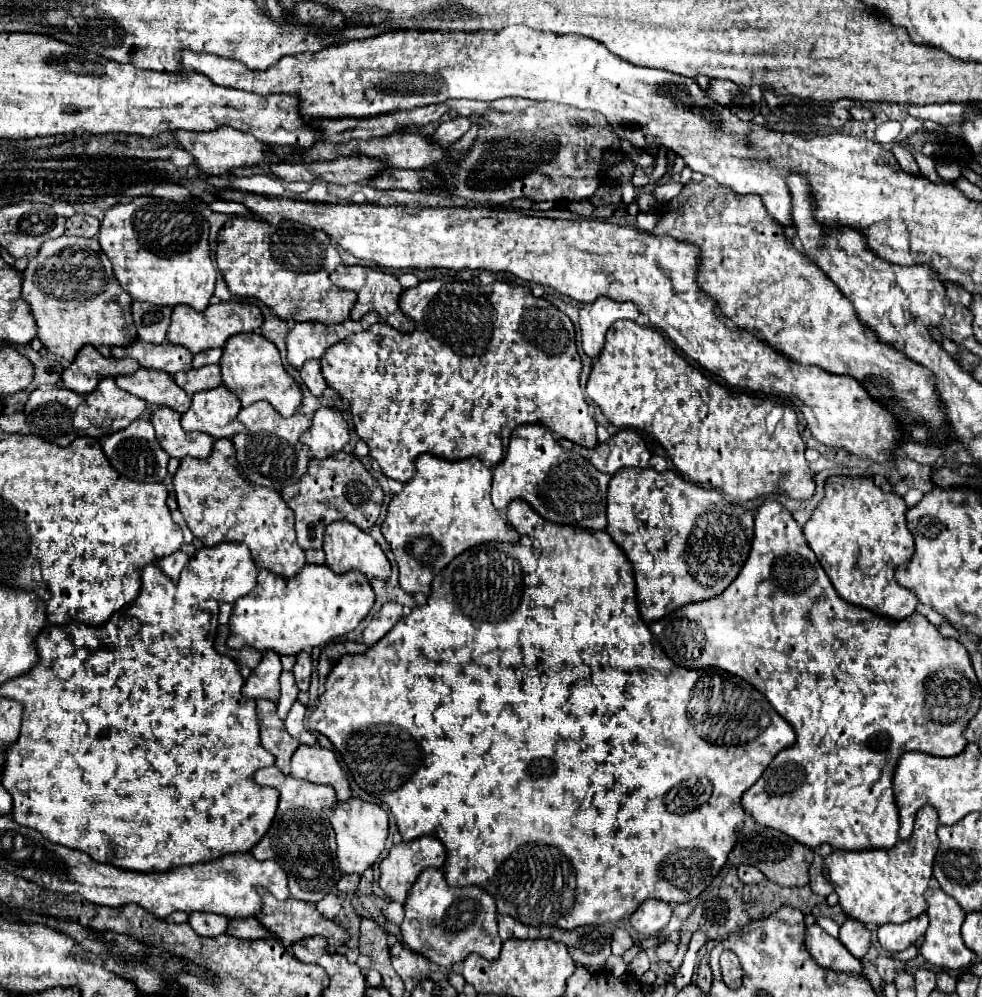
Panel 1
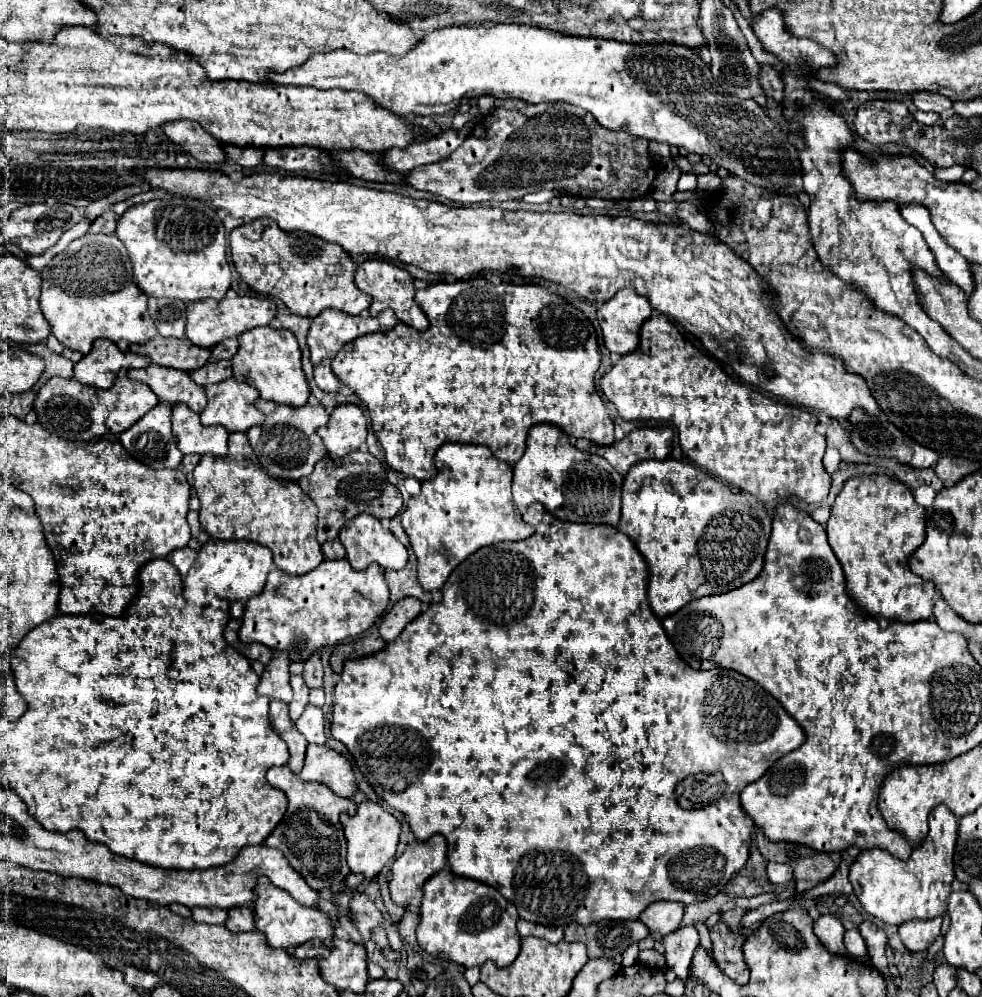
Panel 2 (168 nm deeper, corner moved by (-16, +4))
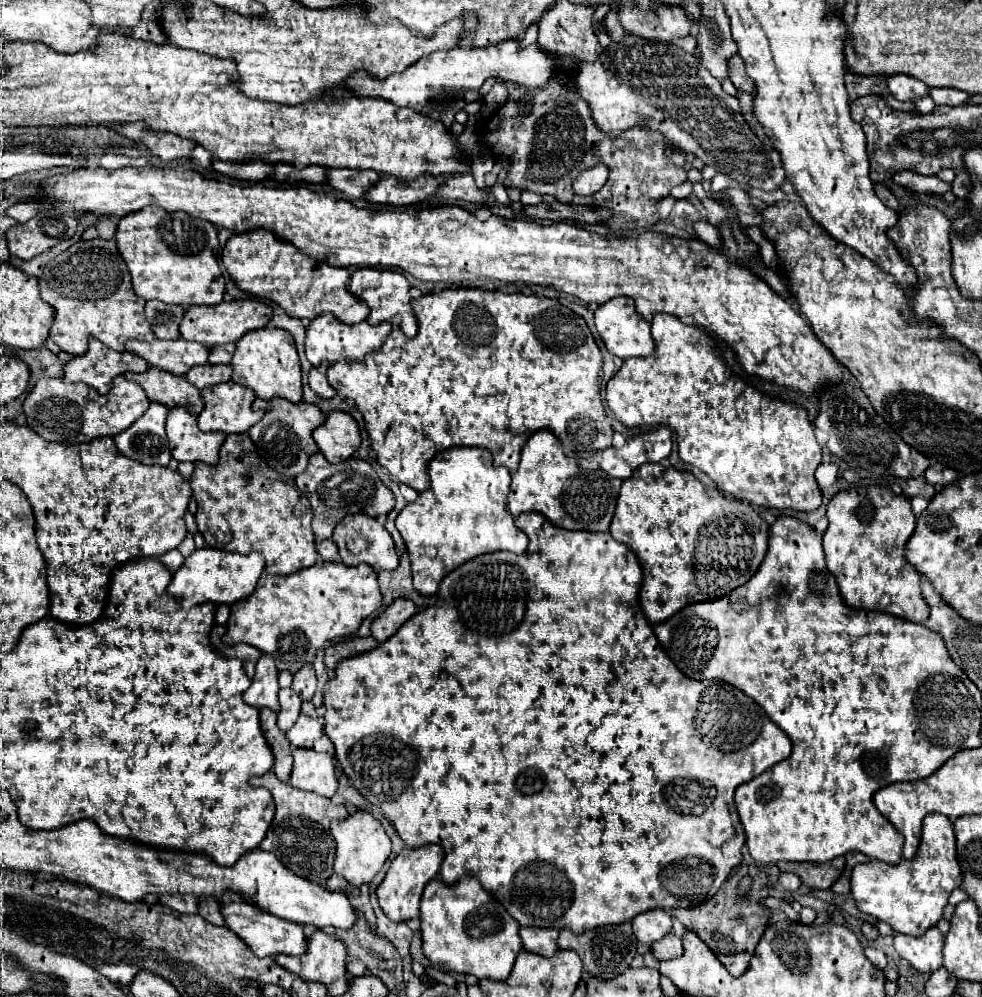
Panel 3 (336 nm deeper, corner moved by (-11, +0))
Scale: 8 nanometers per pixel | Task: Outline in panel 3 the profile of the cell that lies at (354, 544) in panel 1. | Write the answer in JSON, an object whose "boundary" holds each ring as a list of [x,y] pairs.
{"boundary":[[[347,514],[333,530],[333,540],[339,546],[339,556],[341,562],[347,566],[357,566],[361,562],[373,566],[375,570],[393,570],[399,564],[399,556],[393,544],[391,534],[387,528],[377,520],[367,514]]]}

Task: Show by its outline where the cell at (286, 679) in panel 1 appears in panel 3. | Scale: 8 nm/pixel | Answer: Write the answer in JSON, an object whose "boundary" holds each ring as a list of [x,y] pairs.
{"boundary":[[[283,688],[279,690],[279,704],[281,710],[277,714],[277,726],[281,732],[287,732],[301,714],[301,698],[291,688]]]}

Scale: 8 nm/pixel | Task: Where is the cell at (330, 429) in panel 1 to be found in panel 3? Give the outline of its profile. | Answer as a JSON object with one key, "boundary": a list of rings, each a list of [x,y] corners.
{"boundary":[[[333,410],[327,420],[313,430],[313,440],[327,462],[339,464],[359,448],[361,432],[357,420],[341,410]]]}

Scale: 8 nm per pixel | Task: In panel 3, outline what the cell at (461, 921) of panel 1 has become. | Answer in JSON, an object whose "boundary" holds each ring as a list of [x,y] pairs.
{"boundary":[[[439,878],[431,880],[421,898],[423,952],[431,964],[457,974],[507,980],[517,954],[523,950],[519,922],[481,886],[477,878],[463,878],[449,886]]]}

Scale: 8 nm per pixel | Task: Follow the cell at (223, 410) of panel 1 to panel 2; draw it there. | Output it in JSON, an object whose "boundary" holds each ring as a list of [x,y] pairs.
{"boundary":[[[228,378],[226,382],[218,382],[212,386],[206,386],[208,404],[204,412],[200,414],[200,420],[204,426],[224,426],[228,432],[246,432],[252,426],[262,426],[264,414],[254,406],[254,400],[258,398],[258,390],[254,386],[248,386],[246,382],[238,382],[234,378]]]}

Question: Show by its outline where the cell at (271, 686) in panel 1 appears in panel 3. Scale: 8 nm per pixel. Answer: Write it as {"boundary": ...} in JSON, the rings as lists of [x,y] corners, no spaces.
{"boundary":[[[263,654],[257,662],[257,672],[253,676],[253,684],[249,686],[249,690],[243,694],[243,700],[249,706],[255,708],[269,708],[273,712],[279,710],[279,700],[277,700],[277,692],[279,692],[279,684],[277,684],[277,668],[271,656]]]}

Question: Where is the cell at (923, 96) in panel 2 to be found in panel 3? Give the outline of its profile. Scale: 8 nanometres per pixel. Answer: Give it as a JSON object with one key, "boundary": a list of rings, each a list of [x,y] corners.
{"boundary":[[[893,74],[891,78],[887,78],[887,88],[889,92],[897,98],[897,100],[913,100],[913,98],[921,98],[927,94],[929,86],[919,82],[917,78],[911,78],[907,74]]]}

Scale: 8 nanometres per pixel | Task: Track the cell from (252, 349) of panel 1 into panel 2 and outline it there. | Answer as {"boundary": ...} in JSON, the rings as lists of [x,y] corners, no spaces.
{"boundary":[[[270,326],[262,328],[252,328],[238,338],[240,348],[234,354],[232,368],[234,368],[234,378],[240,382],[248,382],[260,392],[260,398],[264,400],[274,400],[278,404],[288,404],[288,406],[304,406],[310,398],[310,386],[302,370],[300,362],[300,346],[290,330],[274,330]]]}

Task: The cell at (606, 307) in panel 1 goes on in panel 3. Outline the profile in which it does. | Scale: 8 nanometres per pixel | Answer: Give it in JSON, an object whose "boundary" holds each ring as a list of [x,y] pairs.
{"boundary":[[[619,296],[595,310],[597,332],[607,350],[623,360],[651,356],[655,350],[649,324],[635,312],[631,298]]]}

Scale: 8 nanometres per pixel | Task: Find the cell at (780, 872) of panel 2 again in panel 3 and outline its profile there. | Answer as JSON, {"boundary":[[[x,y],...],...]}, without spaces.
{"boundary":[[[783,872],[783,874],[779,876],[779,882],[781,882],[781,884],[783,884],[783,888],[785,888],[785,890],[789,890],[789,892],[793,892],[793,890],[799,890],[799,888],[801,888],[801,878],[799,878],[797,874]]]}

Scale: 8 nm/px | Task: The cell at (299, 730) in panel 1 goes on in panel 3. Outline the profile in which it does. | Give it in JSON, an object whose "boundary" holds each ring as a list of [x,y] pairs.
{"boundary":[[[301,714],[295,726],[287,732],[287,740],[293,748],[311,748],[313,742],[321,736],[323,736],[323,720],[309,718],[305,714]]]}

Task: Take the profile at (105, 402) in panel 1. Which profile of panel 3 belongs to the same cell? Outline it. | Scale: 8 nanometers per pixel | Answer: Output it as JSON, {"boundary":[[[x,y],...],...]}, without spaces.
{"boundary":[[[117,376],[113,388],[105,396],[97,394],[97,390],[87,384],[69,384],[65,380],[43,378],[33,386],[23,402],[27,426],[45,440],[59,444],[81,444],[99,436],[115,436],[127,430],[139,416],[143,416],[147,408],[149,398],[143,394],[143,388],[125,380],[125,376]]]}

